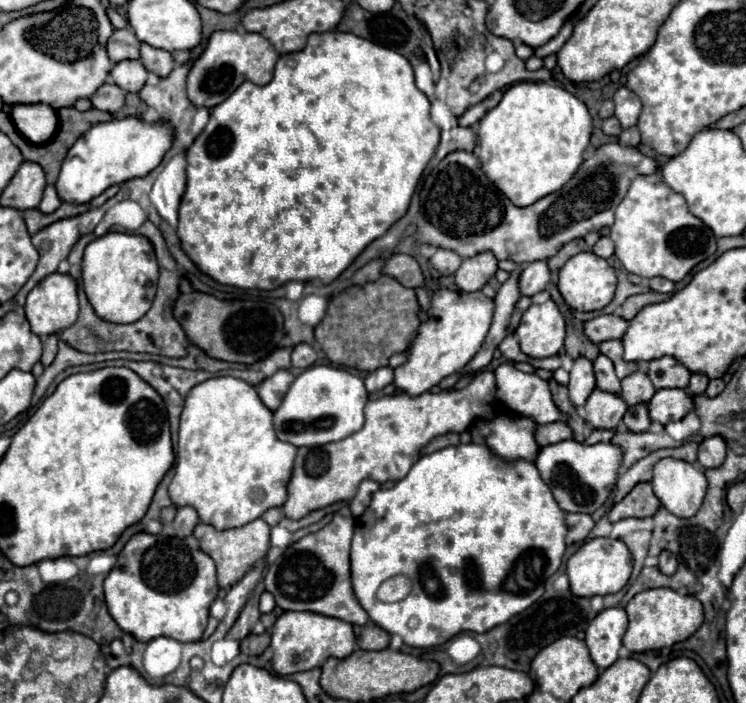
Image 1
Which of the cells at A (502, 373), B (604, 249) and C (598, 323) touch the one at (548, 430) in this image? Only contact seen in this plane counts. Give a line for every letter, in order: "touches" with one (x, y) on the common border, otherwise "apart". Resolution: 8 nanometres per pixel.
A: touches (551, 422)
B: apart
C: apart

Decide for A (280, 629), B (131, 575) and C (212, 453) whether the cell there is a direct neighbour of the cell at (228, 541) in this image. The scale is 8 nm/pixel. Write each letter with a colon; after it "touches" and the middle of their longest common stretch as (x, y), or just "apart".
A: apart
B: touches (209, 557)
C: touches (230, 527)

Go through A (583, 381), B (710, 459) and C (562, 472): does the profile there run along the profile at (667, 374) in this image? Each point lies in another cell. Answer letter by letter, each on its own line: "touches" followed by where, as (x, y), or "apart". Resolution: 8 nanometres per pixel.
A: apart
B: apart
C: apart

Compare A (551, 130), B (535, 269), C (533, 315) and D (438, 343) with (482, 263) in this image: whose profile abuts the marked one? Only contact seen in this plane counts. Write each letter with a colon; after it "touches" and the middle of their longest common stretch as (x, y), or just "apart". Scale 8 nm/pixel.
A: apart
B: apart
C: apart
D: touches (469, 291)

